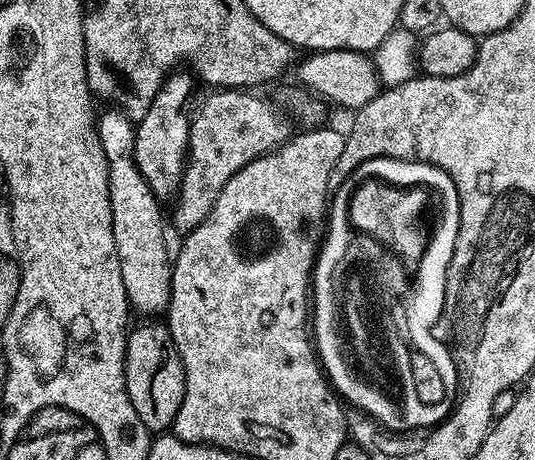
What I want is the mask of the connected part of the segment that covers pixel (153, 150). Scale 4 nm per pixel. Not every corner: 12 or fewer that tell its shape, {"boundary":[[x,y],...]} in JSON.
{"boundary":[[190,76],[163,82],[135,125],[135,162],[155,198],[179,192],[191,137]]}

